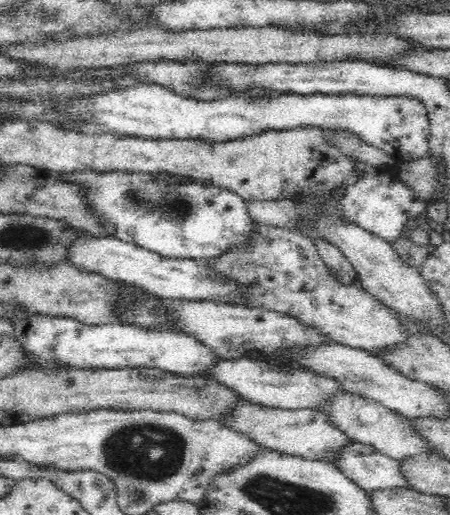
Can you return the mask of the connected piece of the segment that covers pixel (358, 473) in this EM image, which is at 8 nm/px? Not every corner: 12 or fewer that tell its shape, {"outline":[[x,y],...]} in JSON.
{"outline":[[352,442],[332,464],[366,493],[409,487],[401,464]]}

